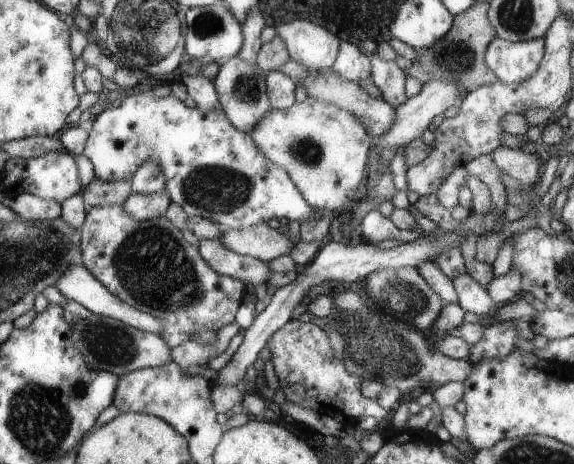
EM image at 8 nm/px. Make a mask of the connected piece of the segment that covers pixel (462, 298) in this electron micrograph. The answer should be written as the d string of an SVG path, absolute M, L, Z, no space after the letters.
M469 273L459 274L452 280L458 303L465 312L473 312L478 315L487 314L496 308L493 299L489 296L487 289L477 280L473 279Z

